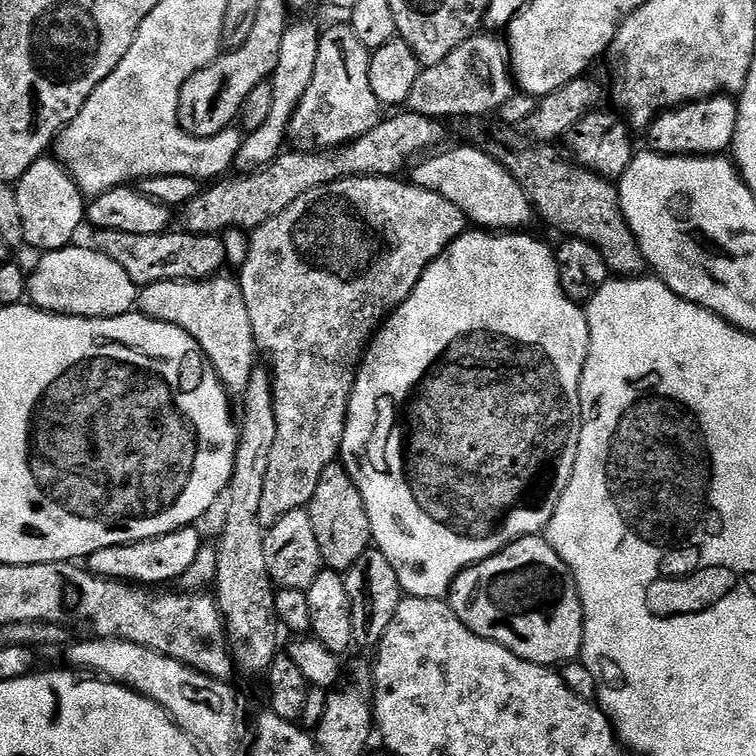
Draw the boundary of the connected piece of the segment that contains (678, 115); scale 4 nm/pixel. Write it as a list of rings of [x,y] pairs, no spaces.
[[[728,94],[708,96],[704,100],[684,104],[681,108],[661,112],[646,129],[646,148],[659,156],[719,156],[731,149],[734,126],[738,126],[737,101]]]

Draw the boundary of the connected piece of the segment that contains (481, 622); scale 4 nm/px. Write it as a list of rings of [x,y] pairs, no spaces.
[[[543,535],[527,536],[521,540],[516,540],[512,544],[507,544],[498,554],[494,554],[482,562],[471,564],[468,568],[461,570],[454,578],[451,588],[448,589],[446,603],[448,607],[454,610],[456,617],[474,634],[478,634],[490,642],[498,642],[498,646],[506,646],[506,650],[510,650],[518,658],[522,658],[526,662],[534,662],[545,666],[563,666],[581,659],[584,650],[584,607],[576,589],[576,579],[573,578],[572,572],[566,566],[566,562],[562,562],[562,558],[552,549],[552,545],[548,543]]]

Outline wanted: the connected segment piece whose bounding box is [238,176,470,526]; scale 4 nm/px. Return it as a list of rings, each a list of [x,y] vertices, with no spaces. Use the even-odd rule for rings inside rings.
[[[351,176],[338,182],[323,184],[321,188],[310,190],[310,194],[302,194],[282,214],[270,218],[270,222],[251,233],[248,242],[248,253],[243,264],[239,265],[238,283],[242,290],[242,299],[246,302],[246,314],[250,314],[250,326],[256,339],[256,347],[261,353],[268,355],[267,367],[272,377],[272,397],[274,398],[274,418],[276,419],[276,433],[274,446],[270,449],[270,463],[266,469],[266,486],[262,489],[262,510],[260,523],[271,526],[279,522],[286,514],[299,508],[307,508],[310,498],[314,498],[314,490],[318,490],[318,478],[322,478],[322,470],[326,466],[337,463],[340,455],[340,443],[348,417],[348,403],[350,394],[354,390],[356,373],[360,370],[360,362],[372,337],[380,331],[385,320],[395,312],[396,307],[418,286],[422,274],[435,260],[440,257],[454,241],[469,227],[469,220],[454,206],[454,202],[446,202],[442,194],[434,194],[416,184],[405,182],[403,179],[391,176]]]

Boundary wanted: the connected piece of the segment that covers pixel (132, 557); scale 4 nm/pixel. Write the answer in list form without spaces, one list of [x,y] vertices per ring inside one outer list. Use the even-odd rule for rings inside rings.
[[[199,527],[179,528],[165,536],[143,540],[140,544],[123,544],[122,546],[106,546],[106,550],[98,550],[86,558],[86,567],[93,576],[103,580],[123,580],[139,582],[144,586],[168,586],[179,581],[180,577],[194,566],[194,558],[198,558],[198,550],[202,546]]]

